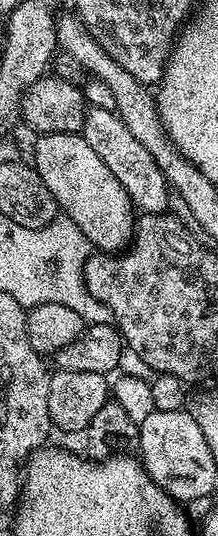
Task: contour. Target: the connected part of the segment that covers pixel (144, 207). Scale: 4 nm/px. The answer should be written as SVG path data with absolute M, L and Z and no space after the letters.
M90 108L86 112L80 134L91 151L95 151L95 155L99 155L103 163L107 163L115 179L123 183L123 191L127 191L134 210L141 213L163 213L170 208L171 189L165 180L165 174L155 163L155 159L151 159L151 151L147 151L147 147L143 147L143 143L139 143L139 139L135 139L131 131L127 131L127 123L123 123L116 112Z

